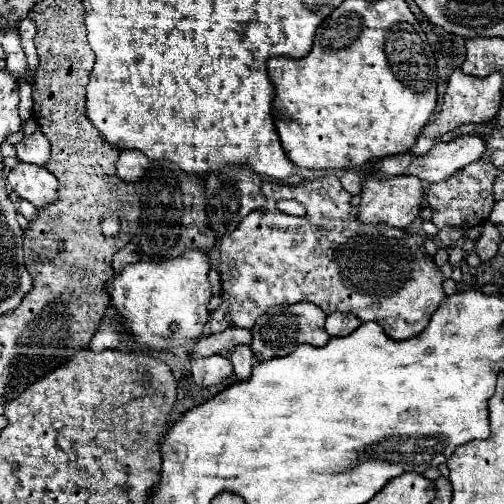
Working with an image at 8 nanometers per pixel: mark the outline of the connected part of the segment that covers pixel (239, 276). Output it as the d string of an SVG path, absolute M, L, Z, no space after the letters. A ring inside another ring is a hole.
M325 175L295 187L267 181L263 183L263 195L267 197L265 207L249 213L233 233L221 239L219 275L223 285L223 303L209 315L209 327L213 333L225 331L225 311L231 311L231 323L235 327L249 329L269 307L297 301L315 303L327 315L341 311L353 313L361 321L375 321L395 341L415 337L429 325L431 315L445 293L443 275L439 267L435 267L433 257L425 253L423 239L419 235L409 235L407 231L385 227L383 223L377 227L357 223L357 207L351 205L351 195L341 187L341 181L335 175ZM279 199L295 199L303 203L307 207L307 215L293 217L281 213L275 207Z

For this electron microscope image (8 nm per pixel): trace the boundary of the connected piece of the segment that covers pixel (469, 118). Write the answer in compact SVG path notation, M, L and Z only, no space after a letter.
M455 69L449 83L447 83L447 93L443 97L443 107L441 107L439 115L433 119L433 123L425 125L425 129L419 135L411 153L413 155L429 153L433 143L439 141L441 135L445 135L447 131L457 129L459 125L465 125L465 123L479 125L479 123L487 123L489 119L493 119L495 113L499 111L499 103L501 103L501 83L503 83L503 77L499 73L493 73L485 79L473 79L473 77L465 75L461 69Z

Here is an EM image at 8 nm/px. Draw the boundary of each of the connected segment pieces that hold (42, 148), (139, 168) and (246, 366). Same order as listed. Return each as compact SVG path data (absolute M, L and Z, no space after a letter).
M39 129L33 135L25 137L15 149L17 149L17 157L23 163L35 163L35 165L45 165L51 153L49 141Z
M123 151L119 161L115 163L117 177L127 183L137 183L143 179L145 171L149 167L149 159L141 151Z
M237 345L231 355L229 361L233 363L235 369L235 377L237 381L247 381L251 377L251 367L253 367L253 351L249 345Z

